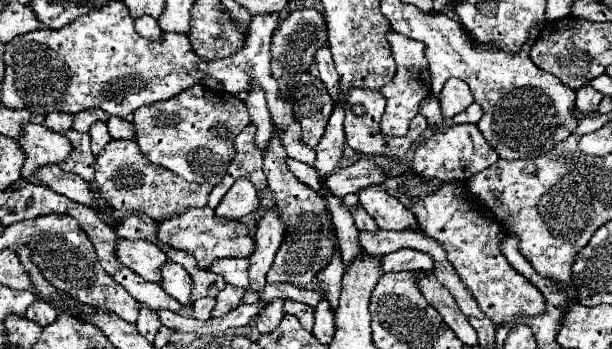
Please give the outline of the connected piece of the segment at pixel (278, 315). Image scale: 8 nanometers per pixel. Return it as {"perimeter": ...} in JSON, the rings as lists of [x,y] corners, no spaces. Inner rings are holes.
{"perimeter":[[[277,299],[277,301],[267,303],[261,309],[261,313],[255,317],[255,325],[259,333],[271,333],[279,325],[281,319],[283,319],[283,301]]]}

